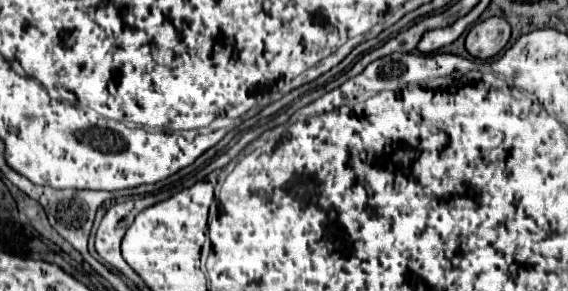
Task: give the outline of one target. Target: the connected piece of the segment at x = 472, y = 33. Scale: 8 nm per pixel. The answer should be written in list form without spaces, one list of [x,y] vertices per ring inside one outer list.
[[[488,18],[474,24],[466,34],[466,50],[480,60],[496,56],[510,40],[510,24],[504,18]]]

